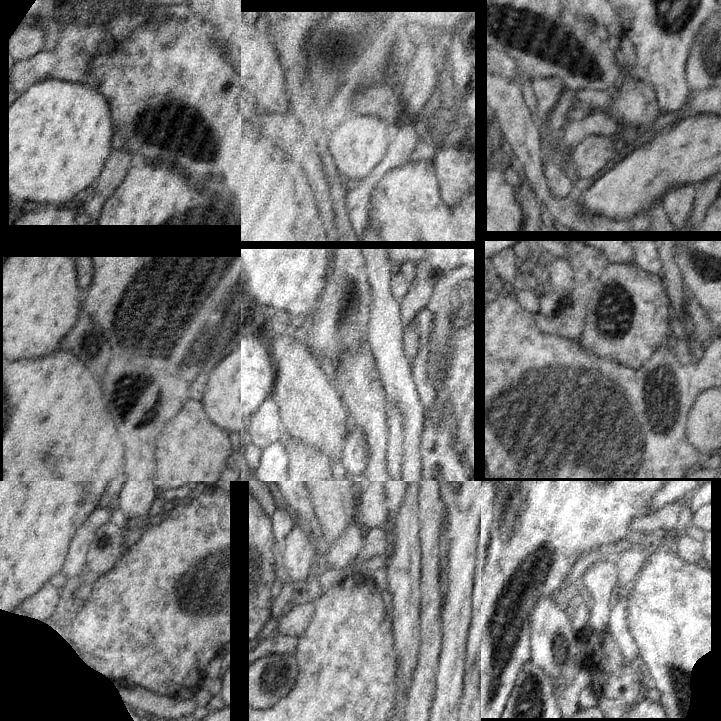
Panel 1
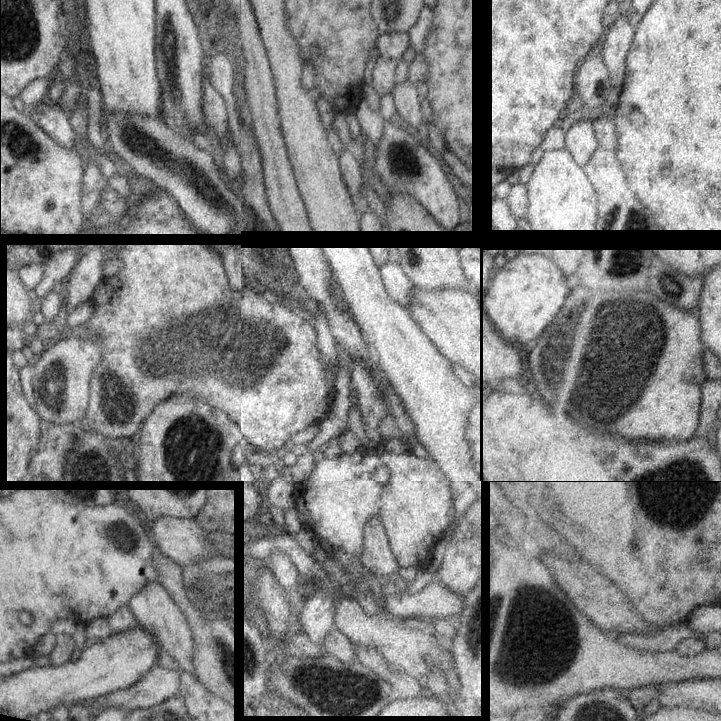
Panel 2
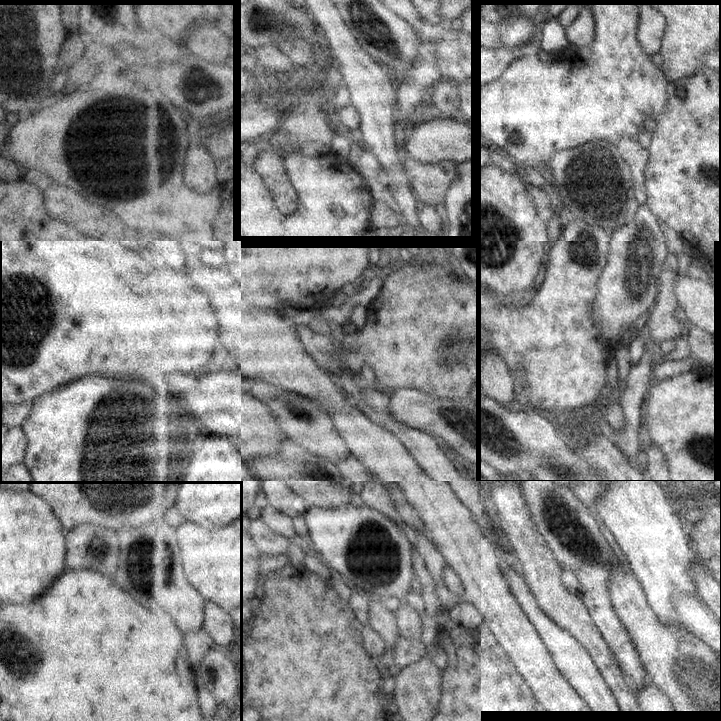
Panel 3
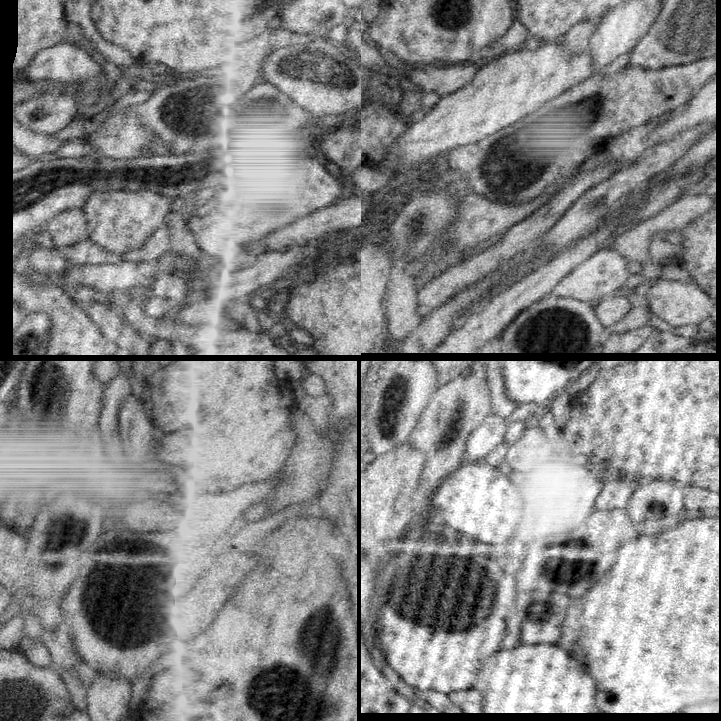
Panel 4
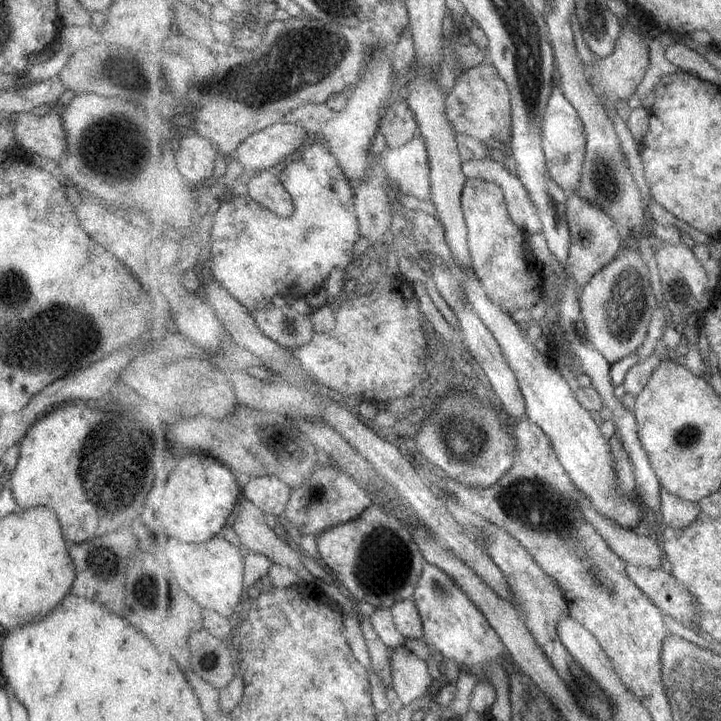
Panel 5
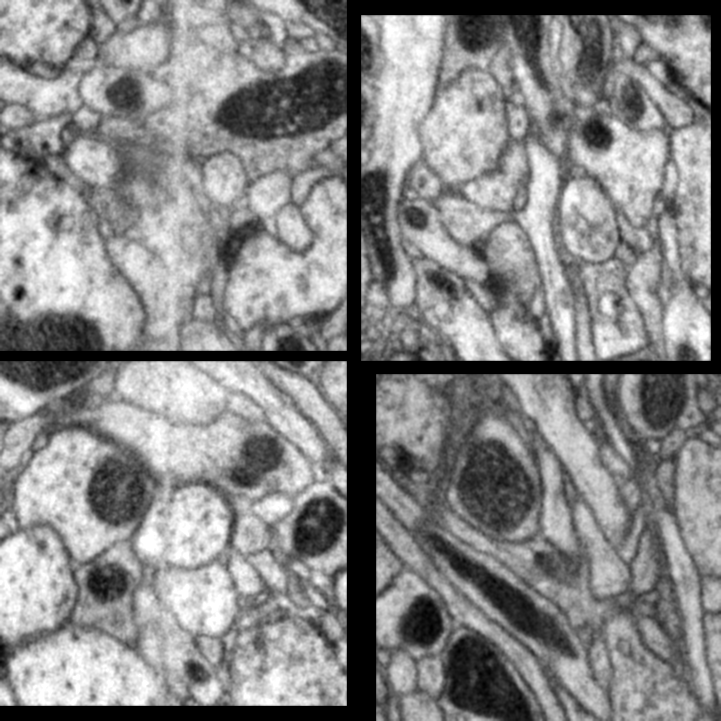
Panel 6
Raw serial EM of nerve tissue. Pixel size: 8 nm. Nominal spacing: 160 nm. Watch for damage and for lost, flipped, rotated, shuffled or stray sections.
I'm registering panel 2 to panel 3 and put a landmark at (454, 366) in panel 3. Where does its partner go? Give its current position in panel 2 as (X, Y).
(265, 342)

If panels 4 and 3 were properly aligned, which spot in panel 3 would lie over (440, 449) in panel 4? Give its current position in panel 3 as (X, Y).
(254, 454)

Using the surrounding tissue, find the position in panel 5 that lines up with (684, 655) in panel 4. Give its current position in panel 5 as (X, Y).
(65, 705)

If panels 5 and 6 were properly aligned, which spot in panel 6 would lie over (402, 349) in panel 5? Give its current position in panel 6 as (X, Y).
(443, 411)

